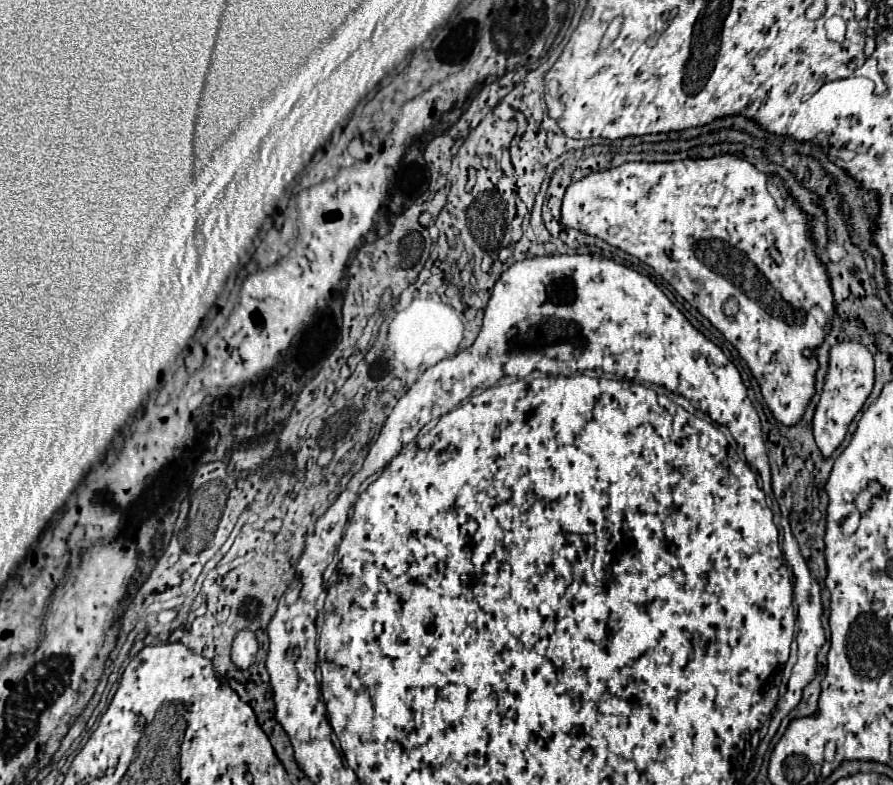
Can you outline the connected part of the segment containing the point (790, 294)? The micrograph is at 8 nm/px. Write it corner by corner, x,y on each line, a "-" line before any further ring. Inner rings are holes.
723,155
723,157
713,157
713,159
697,159
697,161
677,161
677,163
625,163
621,167
615,167
615,169
607,169
607,171
597,171
597,173
591,173
587,177
583,177
581,181
573,183
567,193
565,193
565,199
563,199
563,209
561,209
561,215
563,215
563,223
567,227
573,227
573,229
579,229
587,235
595,235
603,241
607,241
609,245
629,253
629,255
635,255
639,261
647,263
649,267
653,267
671,287
675,287
675,291
693,307
699,309
701,315
705,315
713,327
717,327
723,337
735,345
735,349
739,351
741,359
749,365
753,377
757,379
759,387
761,387
761,395
765,399
765,403
769,405
773,417
777,421
781,421
783,425
795,425
809,399
813,397
815,393
815,371
817,371
817,361
813,355
805,355
805,351
813,351
815,347
819,347
823,343
823,337
827,335
829,331
829,319
833,319
835,315
835,303
833,303
833,295
831,295
831,287
829,287
829,279
827,279
827,271
825,271
825,265
819,263
819,259
815,257
815,251
813,251
813,245
809,241
809,233
807,233
807,215
801,213
795,203
779,203
771,193
769,193
769,187
767,187
767,181
769,177
759,173
753,165
749,165
747,161
739,161
735,155
-
771,249
777,249
781,253
781,263
777,263
773,257
771,257
-
729,297
735,297
737,303
739,303
739,311
735,315
725,315
723,313
723,303
729,299

